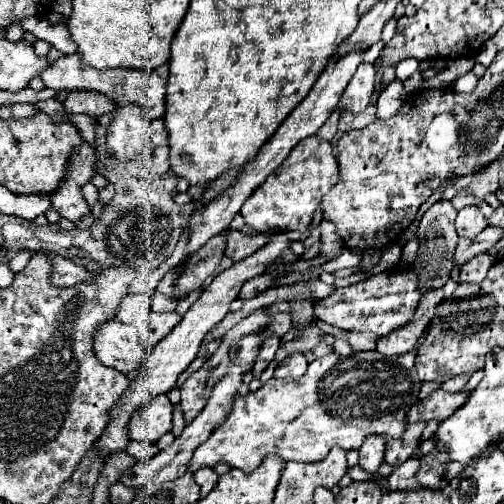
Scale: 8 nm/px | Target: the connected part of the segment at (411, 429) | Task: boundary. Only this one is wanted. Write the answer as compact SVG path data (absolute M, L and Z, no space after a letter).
M411 423L407 425L405 433L401 439L395 439L395 441L387 441L387 449L385 449L385 461L391 463L393 467L405 463L413 451L417 449L417 445L421 443L421 433L425 429L425 423Z

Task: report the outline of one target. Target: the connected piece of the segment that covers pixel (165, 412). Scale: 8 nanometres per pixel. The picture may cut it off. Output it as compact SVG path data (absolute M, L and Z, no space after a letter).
M157 395L153 401L135 409L129 421L129 437L143 443L157 443L171 429L173 405L167 395Z

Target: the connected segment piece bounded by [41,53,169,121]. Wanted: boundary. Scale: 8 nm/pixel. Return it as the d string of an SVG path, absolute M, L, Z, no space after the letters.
M79 53L73 55L63 55L61 59L57 59L55 63L49 63L49 67L45 67L41 71L41 79L47 87L59 91L59 89L67 89L67 91L75 91L75 89L91 89L91 91L99 91L105 93L107 97L111 97L117 105L121 103L139 103L143 107L143 113L147 119L161 119L165 115L165 85L167 85L167 75L169 69L167 65L161 65L153 71L143 71L143 69L125 69L125 67L117 67L117 69L105 69L99 71L95 67L89 67L81 61Z

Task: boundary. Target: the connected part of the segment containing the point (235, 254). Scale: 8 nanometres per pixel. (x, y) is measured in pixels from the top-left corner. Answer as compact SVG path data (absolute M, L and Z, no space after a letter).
M227 229L225 231L225 255L231 257L233 261L241 261L243 257L249 257L251 253L255 253L257 249L263 247L263 243L267 243L269 235L273 231L263 231L263 233L245 233L245 231L233 231Z

